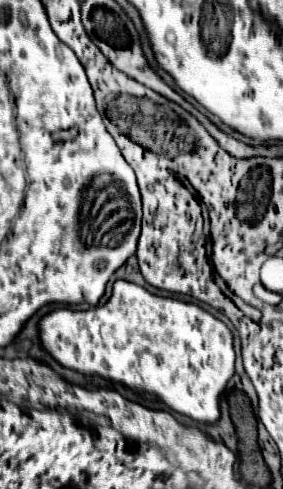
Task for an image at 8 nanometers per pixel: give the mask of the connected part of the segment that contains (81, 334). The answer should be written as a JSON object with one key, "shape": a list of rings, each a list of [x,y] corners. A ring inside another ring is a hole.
{"shape":[[[117,280],[113,284],[113,294],[103,306],[85,312],[58,309],[45,316],[41,320],[41,338],[43,346],[65,368],[121,382],[139,390],[145,398],[161,400],[167,408],[197,422],[215,422],[219,418],[219,396],[235,372],[233,334],[221,320],[197,304],[151,294],[143,286],[127,280]]]}

